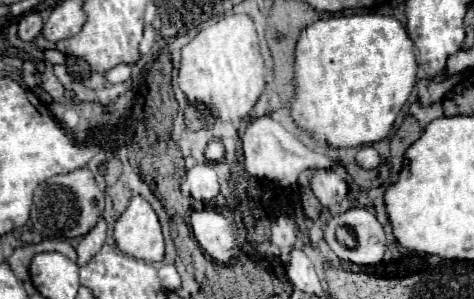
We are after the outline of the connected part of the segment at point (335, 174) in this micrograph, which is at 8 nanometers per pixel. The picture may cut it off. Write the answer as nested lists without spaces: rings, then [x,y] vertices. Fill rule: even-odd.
[[[318,168],[310,180],[310,188],[322,206],[338,204],[348,194],[348,182],[336,168]]]

